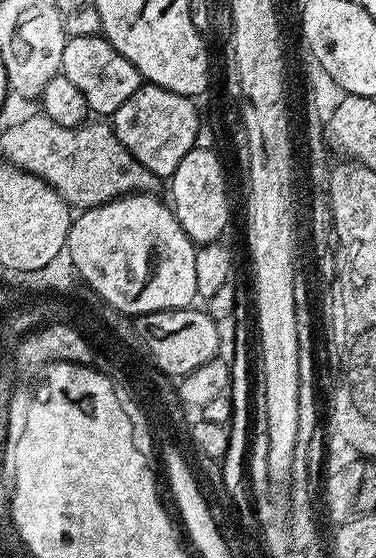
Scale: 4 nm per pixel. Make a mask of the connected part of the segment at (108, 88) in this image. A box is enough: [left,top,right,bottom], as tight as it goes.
[61,35,144,115]

